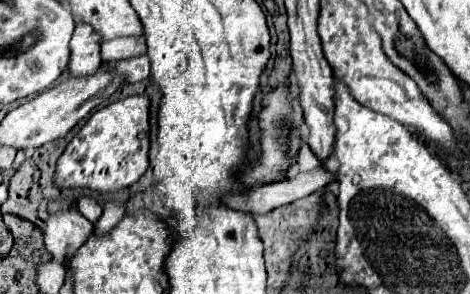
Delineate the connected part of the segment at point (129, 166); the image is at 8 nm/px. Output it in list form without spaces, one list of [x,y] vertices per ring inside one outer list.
[[[127,96],[97,110],[57,160],[55,184],[65,188],[91,188],[115,192],[135,184],[149,166],[149,98]]]

